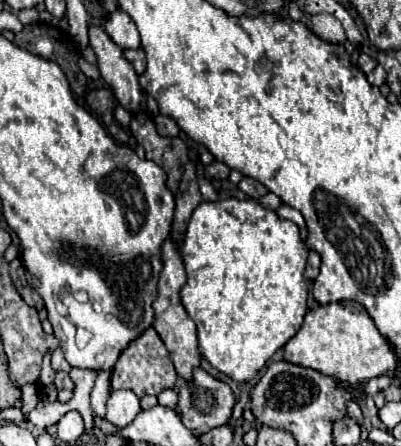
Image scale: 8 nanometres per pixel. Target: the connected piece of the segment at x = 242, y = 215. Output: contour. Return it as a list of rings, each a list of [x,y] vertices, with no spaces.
[[[226,198],[214,204],[202,202],[192,212],[180,252],[188,274],[180,298],[198,328],[198,350],[202,358],[236,382],[252,380],[274,352],[300,330],[308,310],[308,288],[302,276],[308,250],[300,240],[298,226],[290,220],[280,220],[276,212],[262,208],[256,200]]]

